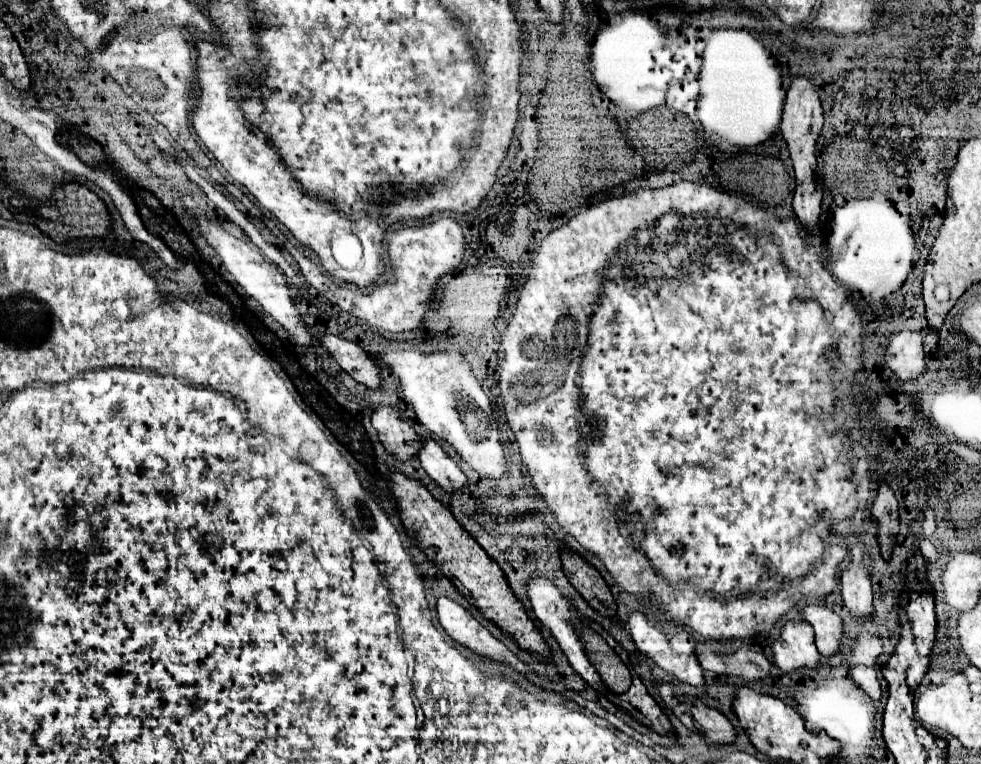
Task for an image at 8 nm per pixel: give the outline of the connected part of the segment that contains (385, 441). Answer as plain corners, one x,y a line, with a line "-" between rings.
379,406
373,412
371,422
385,450
393,454
397,460
411,460
423,448
425,440
419,434
415,434
415,430
405,420
401,420
391,406

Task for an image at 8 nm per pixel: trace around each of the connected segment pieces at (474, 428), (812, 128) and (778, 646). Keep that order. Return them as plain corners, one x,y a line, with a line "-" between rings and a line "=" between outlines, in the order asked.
387,350
379,360
389,364
399,376
405,402
413,406
421,424
451,444
461,460
467,462
481,478
499,480
503,476
505,454
499,442
497,422
493,420
491,402
473,376
469,362
457,350
439,354
=
807,78
793,80
793,84
787,92
783,122
781,122
781,134
789,146
789,154
791,154
793,168
795,168
795,180
797,180
793,210
795,210
799,222
807,230
815,228
815,224
819,220
819,212
821,212
823,188
821,188
821,180
817,176
817,162
815,162
815,144
817,144
819,134
821,134
821,128
823,128
823,110
821,110
817,90
813,88
813,84
=
787,622
779,640
773,642
773,658
777,668
781,668
787,674
801,668
819,668
821,654
815,648
813,628
805,622

